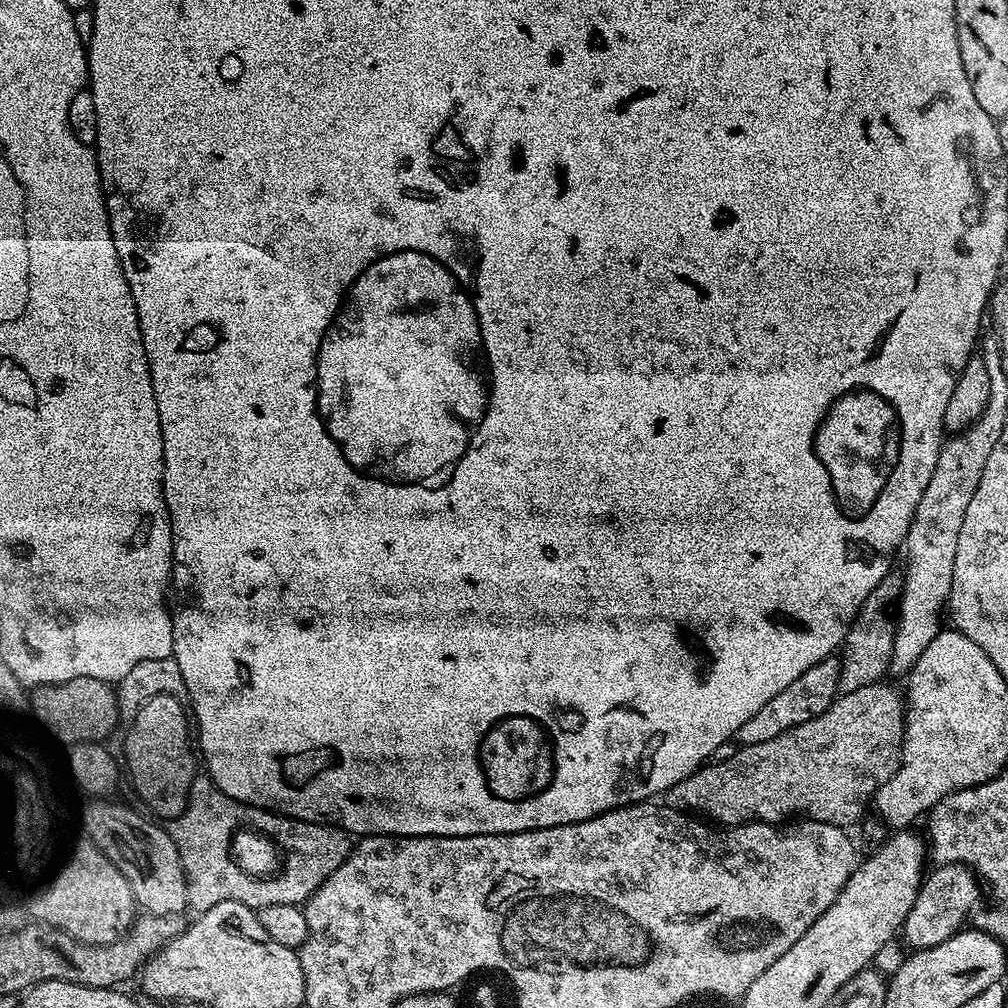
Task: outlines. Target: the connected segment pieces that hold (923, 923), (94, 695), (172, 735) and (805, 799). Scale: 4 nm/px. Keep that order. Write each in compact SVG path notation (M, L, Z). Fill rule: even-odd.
M941 864L933 867L920 884L914 898L910 914L906 914L902 929L902 940L909 944L909 949L919 950L938 946L946 942L954 933L965 927L964 919L973 915L976 903L982 900L982 884L972 869L965 864Z
M74 678L68 682L56 684L37 685L31 693L31 711L37 721L42 720L46 725L54 728L55 739L59 742L77 743L99 743L106 740L114 730L116 724L119 725L120 706L117 700L115 687L106 683L102 679L96 678Z
M173 693L155 695L139 708L138 714L129 725L130 730L126 738L126 760L141 796L156 813L173 818L173 820L187 811L189 794L196 780L194 778L194 758L188 738L188 720L190 724L190 718L187 709L184 710L179 700L180 698Z
M888 682L845 692L837 695L832 705L813 720L802 722L758 745L740 746L737 753L725 761L705 763L663 793L663 803L681 812L699 814L720 826L776 822L779 816L849 826L869 811L877 790L898 770L904 745L905 715L905 701L896 700L896 692Z

